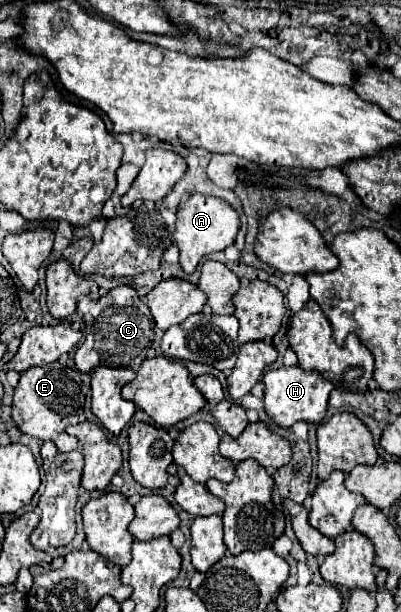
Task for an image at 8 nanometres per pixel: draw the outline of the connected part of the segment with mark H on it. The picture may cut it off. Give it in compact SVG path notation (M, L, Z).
M299 365L269 369L263 375L263 383L265 383L265 411L279 427L291 427L297 421L321 423L329 407L329 393L335 389L335 385L321 377L321 373L305 371Z

